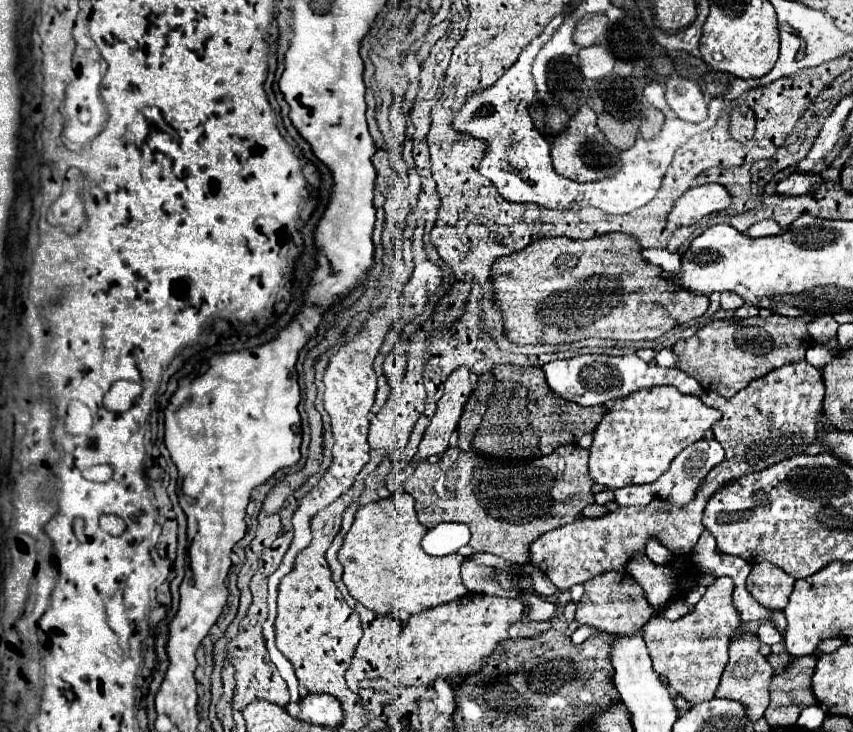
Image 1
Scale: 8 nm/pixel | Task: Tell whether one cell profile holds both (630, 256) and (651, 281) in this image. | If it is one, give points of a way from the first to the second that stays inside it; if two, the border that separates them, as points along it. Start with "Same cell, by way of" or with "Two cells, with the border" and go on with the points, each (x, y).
Same cell, by way of (647, 283)

